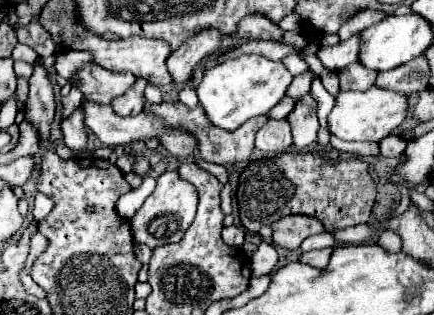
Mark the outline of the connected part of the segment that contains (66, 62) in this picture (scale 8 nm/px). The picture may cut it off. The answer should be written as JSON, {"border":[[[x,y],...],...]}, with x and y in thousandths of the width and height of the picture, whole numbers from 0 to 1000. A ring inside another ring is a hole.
{"border":[[[138,146],[124,165],[124,178],[129,178],[124,216],[152,254],[166,248],[166,235],[175,235],[175,222],[182,222],[189,210],[219,200],[205,165],[175,165],[175,159],[157,159],[147,146]]]}

